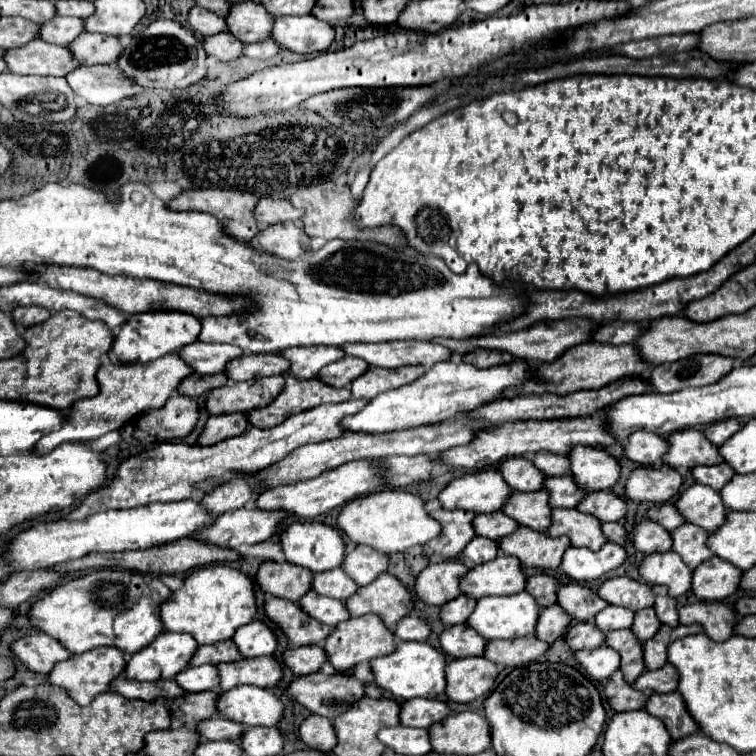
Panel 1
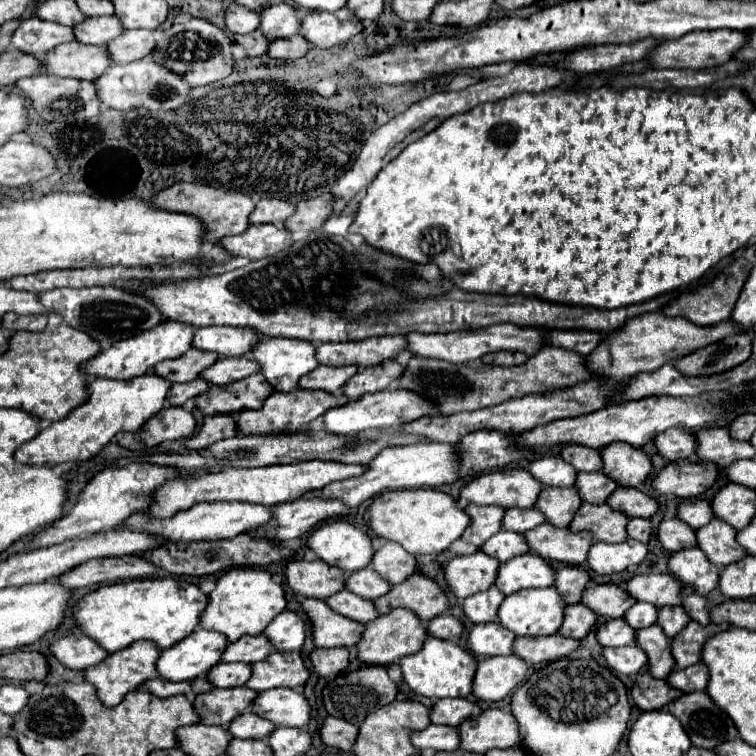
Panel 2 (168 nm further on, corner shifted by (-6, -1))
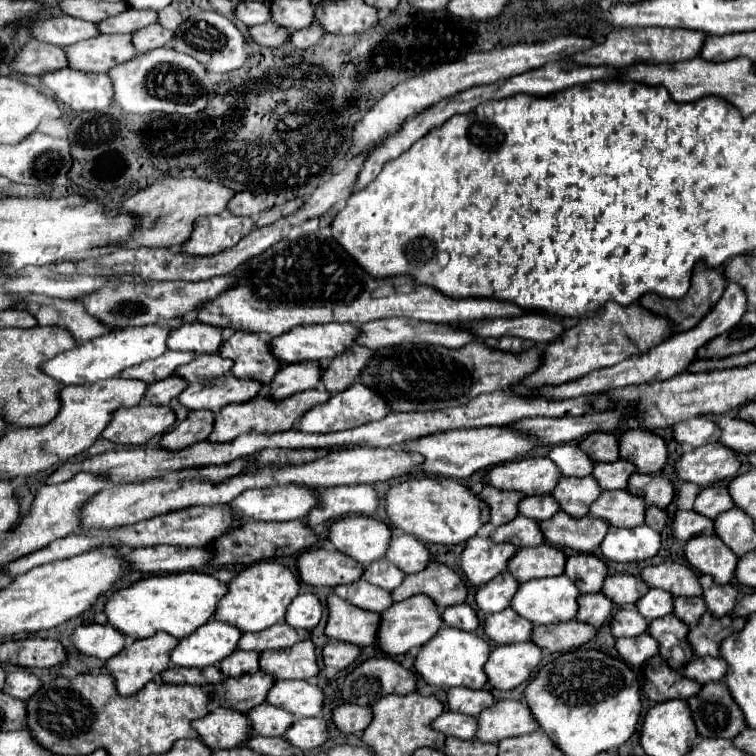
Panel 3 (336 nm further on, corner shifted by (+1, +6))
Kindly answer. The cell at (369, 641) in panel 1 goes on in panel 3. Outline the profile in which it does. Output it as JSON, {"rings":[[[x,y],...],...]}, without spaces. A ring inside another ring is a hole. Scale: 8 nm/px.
{"rings":[[[417,594],[411,596],[403,602],[395,602],[393,608],[385,610],[381,614],[381,626],[379,626],[379,648],[385,650],[387,654],[405,654],[411,648],[419,648],[423,646],[429,638],[433,638],[439,628],[443,626],[443,618],[441,618],[441,610],[439,606],[425,594]]]}

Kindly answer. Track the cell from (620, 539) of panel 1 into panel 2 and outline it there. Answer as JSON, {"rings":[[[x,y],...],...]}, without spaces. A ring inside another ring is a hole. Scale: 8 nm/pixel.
{"rings":[[[630,519],[626,525],[626,531],[630,539],[636,539],[640,543],[648,543],[652,535],[652,527],[648,519]]]}

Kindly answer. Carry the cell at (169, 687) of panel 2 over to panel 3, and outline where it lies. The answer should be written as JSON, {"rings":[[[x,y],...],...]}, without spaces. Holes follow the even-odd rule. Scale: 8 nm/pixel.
{"rings":[[[171,666],[165,672],[161,672],[161,680],[167,684],[197,684],[205,686],[207,678],[199,668],[183,668],[183,666]]]}

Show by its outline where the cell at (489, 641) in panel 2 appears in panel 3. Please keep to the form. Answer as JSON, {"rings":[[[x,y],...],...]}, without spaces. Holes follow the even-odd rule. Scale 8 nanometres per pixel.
{"rings":[[[505,608],[503,612],[491,614],[485,620],[485,632],[495,644],[513,644],[513,642],[529,642],[535,626],[525,620],[513,608]]]}

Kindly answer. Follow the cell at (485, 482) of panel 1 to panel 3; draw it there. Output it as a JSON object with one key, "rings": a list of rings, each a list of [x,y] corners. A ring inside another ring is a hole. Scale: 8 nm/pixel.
{"rings":[[[523,458],[493,466],[487,472],[487,482],[499,490],[519,490],[523,494],[551,494],[561,478],[561,470],[553,460]]]}

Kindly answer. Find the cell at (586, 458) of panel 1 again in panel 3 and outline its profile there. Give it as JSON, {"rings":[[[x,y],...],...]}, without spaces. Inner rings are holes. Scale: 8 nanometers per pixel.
{"rings":[[[627,430],[621,436],[621,458],[637,466],[641,474],[657,474],[667,464],[667,442],[649,430]]]}

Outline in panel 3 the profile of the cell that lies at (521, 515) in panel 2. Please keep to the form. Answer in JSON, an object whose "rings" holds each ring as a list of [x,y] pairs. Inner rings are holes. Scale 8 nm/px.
{"rings":[[[545,494],[545,496],[527,496],[519,504],[519,514],[529,516],[529,518],[535,518],[539,522],[551,518],[559,510],[561,508],[559,508],[557,500],[553,496],[549,496],[549,494]]]}

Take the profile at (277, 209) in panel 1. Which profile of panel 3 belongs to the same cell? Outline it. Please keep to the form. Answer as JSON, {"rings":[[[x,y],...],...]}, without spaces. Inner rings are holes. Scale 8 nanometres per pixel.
{"rings":[[[249,190],[245,192],[237,192],[229,204],[227,210],[235,216],[249,216],[249,218],[257,218],[259,212],[269,210],[275,204],[275,196],[273,194],[253,194]]]}

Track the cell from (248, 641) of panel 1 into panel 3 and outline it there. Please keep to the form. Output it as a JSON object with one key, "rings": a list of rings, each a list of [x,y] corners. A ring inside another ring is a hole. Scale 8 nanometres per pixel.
{"rings":[[[299,594],[285,616],[285,622],[295,628],[315,628],[323,616],[323,604],[315,594]]]}

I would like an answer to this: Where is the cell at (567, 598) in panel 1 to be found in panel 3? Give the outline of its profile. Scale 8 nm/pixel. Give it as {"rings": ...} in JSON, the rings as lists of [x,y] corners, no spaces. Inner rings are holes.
{"rings":[[[613,574],[605,580],[603,592],[617,606],[623,606],[623,604],[635,604],[641,596],[645,596],[649,592],[649,586],[639,576]]]}

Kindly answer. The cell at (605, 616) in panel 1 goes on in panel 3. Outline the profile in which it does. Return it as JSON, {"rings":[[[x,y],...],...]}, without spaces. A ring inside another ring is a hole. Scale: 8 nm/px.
{"rings":[[[651,588],[639,602],[637,610],[651,622],[673,612],[673,594],[661,588]]]}

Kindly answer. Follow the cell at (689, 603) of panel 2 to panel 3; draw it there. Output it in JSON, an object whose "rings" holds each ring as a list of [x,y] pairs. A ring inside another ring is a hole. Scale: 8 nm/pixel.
{"rings":[[[701,576],[703,586],[703,598],[709,604],[709,612],[713,616],[725,616],[731,612],[739,598],[739,586],[737,584],[713,584],[713,576]]]}

